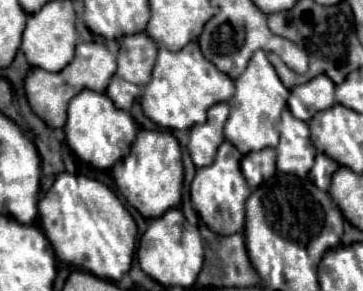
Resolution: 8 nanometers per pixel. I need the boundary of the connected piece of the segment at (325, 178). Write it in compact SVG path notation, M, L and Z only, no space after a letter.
M317 153L315 165L313 165L311 173L309 173L309 179L311 179L319 189L327 191L329 185L331 185L331 177L333 177L333 173L335 173L337 169L339 169L339 163L335 163L331 157L327 157L327 155L323 155L323 153Z

